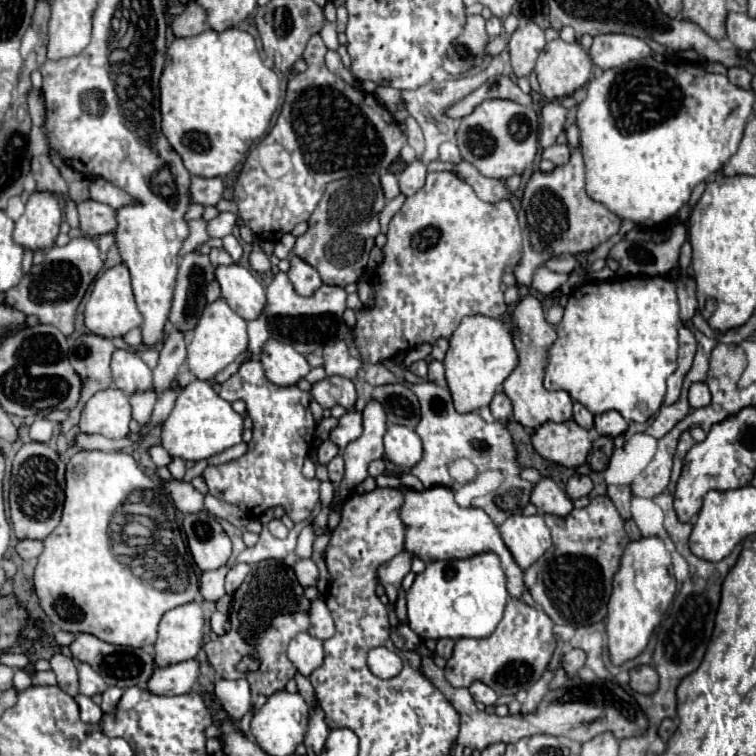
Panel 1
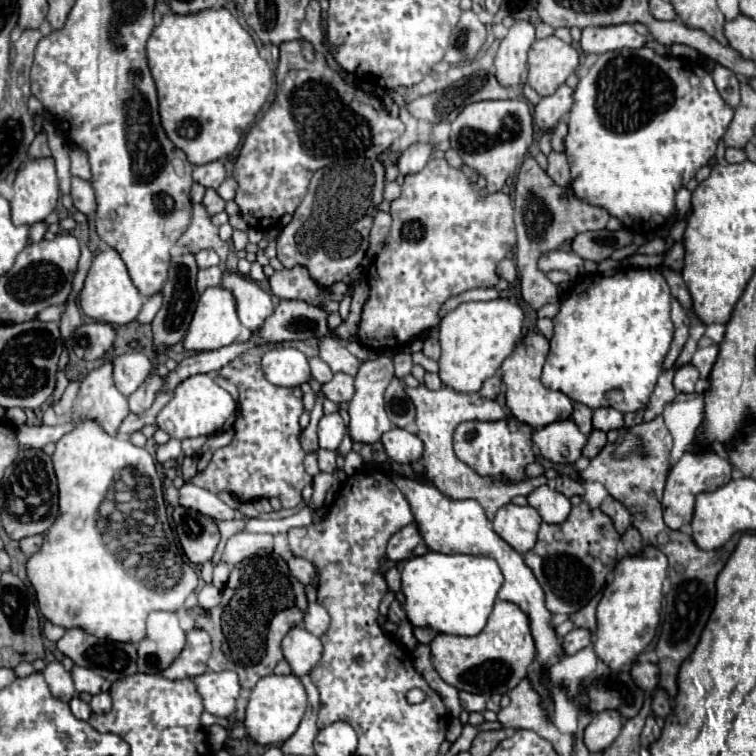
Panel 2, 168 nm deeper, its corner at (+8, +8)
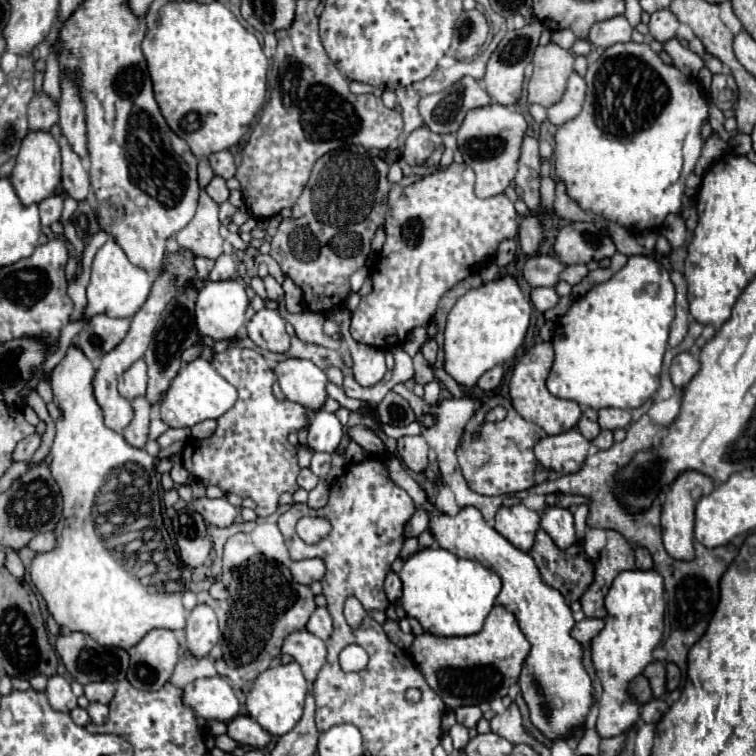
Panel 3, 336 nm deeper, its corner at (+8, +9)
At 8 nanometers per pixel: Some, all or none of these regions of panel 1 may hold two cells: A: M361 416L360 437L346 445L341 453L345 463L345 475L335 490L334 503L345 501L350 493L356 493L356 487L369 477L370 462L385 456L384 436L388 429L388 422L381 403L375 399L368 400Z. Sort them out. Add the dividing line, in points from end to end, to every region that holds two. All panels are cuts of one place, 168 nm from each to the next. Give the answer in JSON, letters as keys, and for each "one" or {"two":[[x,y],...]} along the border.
{"A":"one"}

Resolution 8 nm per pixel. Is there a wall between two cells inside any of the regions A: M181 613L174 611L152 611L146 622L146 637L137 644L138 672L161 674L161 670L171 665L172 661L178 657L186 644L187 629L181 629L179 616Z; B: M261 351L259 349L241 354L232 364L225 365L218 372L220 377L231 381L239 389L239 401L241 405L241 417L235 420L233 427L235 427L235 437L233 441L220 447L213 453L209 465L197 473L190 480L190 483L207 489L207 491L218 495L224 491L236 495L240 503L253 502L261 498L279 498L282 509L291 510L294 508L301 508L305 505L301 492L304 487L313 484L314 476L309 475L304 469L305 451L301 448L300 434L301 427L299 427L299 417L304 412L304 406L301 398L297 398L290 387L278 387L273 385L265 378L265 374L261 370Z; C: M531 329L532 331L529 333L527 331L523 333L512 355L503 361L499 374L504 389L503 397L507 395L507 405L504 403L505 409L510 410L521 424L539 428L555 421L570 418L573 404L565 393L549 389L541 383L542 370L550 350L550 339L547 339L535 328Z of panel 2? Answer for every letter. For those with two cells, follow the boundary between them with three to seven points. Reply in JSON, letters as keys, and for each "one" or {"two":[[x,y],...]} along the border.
{"A":"one","B":"one","C":"one"}

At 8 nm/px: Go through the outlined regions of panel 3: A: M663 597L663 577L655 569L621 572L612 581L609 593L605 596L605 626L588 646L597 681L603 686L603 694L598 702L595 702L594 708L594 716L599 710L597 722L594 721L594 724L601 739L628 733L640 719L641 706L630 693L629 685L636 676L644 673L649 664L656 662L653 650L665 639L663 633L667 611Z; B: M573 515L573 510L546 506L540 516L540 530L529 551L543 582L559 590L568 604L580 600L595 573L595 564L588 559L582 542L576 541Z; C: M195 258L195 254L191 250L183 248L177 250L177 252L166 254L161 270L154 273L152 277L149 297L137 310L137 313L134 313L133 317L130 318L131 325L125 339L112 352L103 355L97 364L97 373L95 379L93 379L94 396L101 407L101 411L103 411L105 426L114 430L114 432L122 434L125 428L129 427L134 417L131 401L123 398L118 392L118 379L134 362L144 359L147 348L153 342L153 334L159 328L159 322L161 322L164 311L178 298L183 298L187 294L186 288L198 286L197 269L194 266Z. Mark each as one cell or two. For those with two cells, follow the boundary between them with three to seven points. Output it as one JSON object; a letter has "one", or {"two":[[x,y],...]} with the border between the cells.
{"A":"one","B":{"two":[[540,529],[561,549],[576,543]]},"C":"one"}

